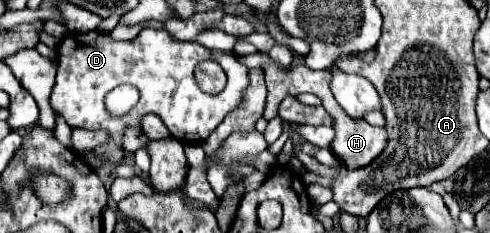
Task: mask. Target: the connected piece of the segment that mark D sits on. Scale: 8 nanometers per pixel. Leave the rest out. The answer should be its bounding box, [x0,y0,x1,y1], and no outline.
[51,28,249,163]

